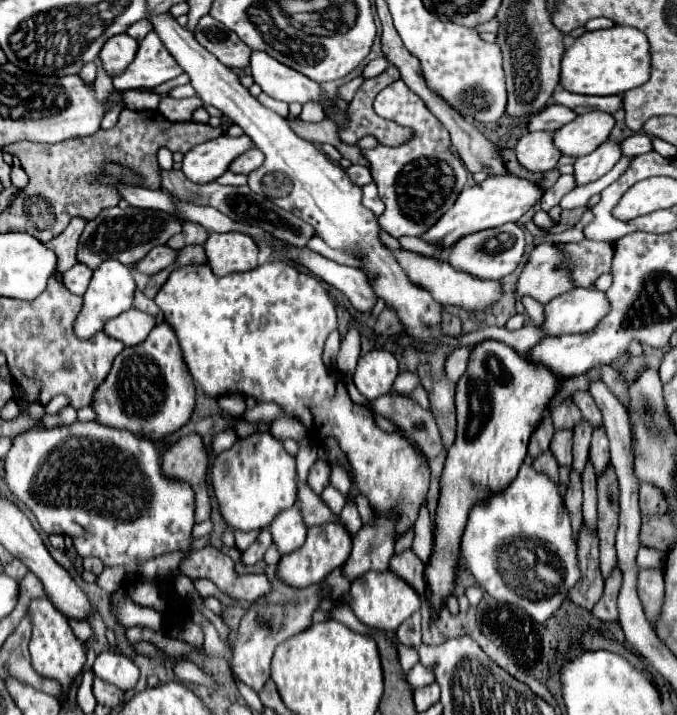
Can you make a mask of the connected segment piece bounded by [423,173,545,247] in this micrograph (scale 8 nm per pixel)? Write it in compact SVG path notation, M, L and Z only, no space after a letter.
M513 173L491 175L483 181L483 187L473 185L463 189L455 205L433 225L433 229L429 229L423 235L423 239L449 247L449 243L453 243L453 239L459 239L461 235L469 235L473 231L481 231L489 227L499 227L501 223L507 223L507 221L519 221L535 203L539 203L543 193L545 191L537 183L517 177Z

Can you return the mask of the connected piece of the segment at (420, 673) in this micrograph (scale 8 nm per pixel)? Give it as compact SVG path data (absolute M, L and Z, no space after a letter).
M417 663L409 673L407 673L407 683L411 687L411 691L415 689L421 689L421 687L427 687L433 683L433 671L421 667L421 663Z

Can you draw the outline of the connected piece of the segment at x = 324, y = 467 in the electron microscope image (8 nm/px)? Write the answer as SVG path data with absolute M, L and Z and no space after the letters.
M317 459L309 471L309 479L307 479L307 485L319 493L323 491L325 485L329 485L329 475L331 475L331 467L325 459Z

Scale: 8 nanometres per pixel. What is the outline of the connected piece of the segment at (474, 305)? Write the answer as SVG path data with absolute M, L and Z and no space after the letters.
M393 251L393 253L401 263L401 267L405 269L405 273L409 275L409 279L419 287L427 289L441 305L457 305L469 311L483 311L501 297L499 281L481 281L481 279L473 279L471 275L461 275L461 271L453 271L449 263L439 259L425 259L423 255L417 253L409 253L409 251Z

